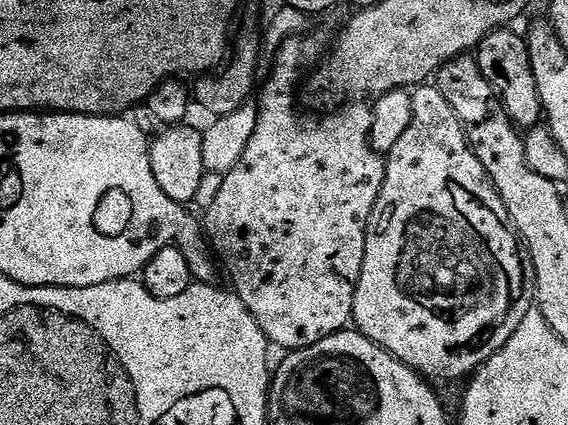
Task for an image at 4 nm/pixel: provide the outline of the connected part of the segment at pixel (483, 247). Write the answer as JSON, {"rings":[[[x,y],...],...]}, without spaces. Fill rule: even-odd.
{"rings":[[[426,83],[420,86],[413,93],[411,125],[407,127],[407,131],[403,131],[399,143],[395,143],[395,147],[391,147],[391,151],[387,154],[383,187],[379,191],[379,199],[375,199],[371,219],[367,223],[365,254],[353,300],[352,324],[357,332],[362,333],[367,339],[371,339],[379,347],[383,347],[391,355],[395,355],[395,359],[399,359],[430,382],[461,380],[464,382],[476,373],[479,366],[489,361],[491,355],[498,353],[507,343],[507,339],[511,339],[511,335],[515,335],[519,323],[523,323],[523,315],[527,315],[527,311],[534,308],[534,305],[535,293],[527,280],[527,265],[523,260],[523,246],[513,226],[509,224],[507,207],[503,207],[503,199],[499,195],[499,191],[491,183],[487,171],[483,171],[483,163],[479,163],[479,159],[475,159],[465,138],[465,130],[462,129],[461,121],[455,115],[451,103],[447,103],[447,99],[443,99],[436,84]]]}

